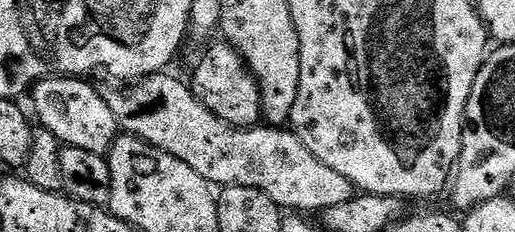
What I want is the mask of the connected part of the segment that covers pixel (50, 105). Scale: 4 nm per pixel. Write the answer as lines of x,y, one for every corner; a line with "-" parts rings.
52,74
40,79
30,89
35,112
46,131
52,132
63,146
77,146
98,156
107,156
120,135
119,120
104,93
99,93
86,79
74,74

